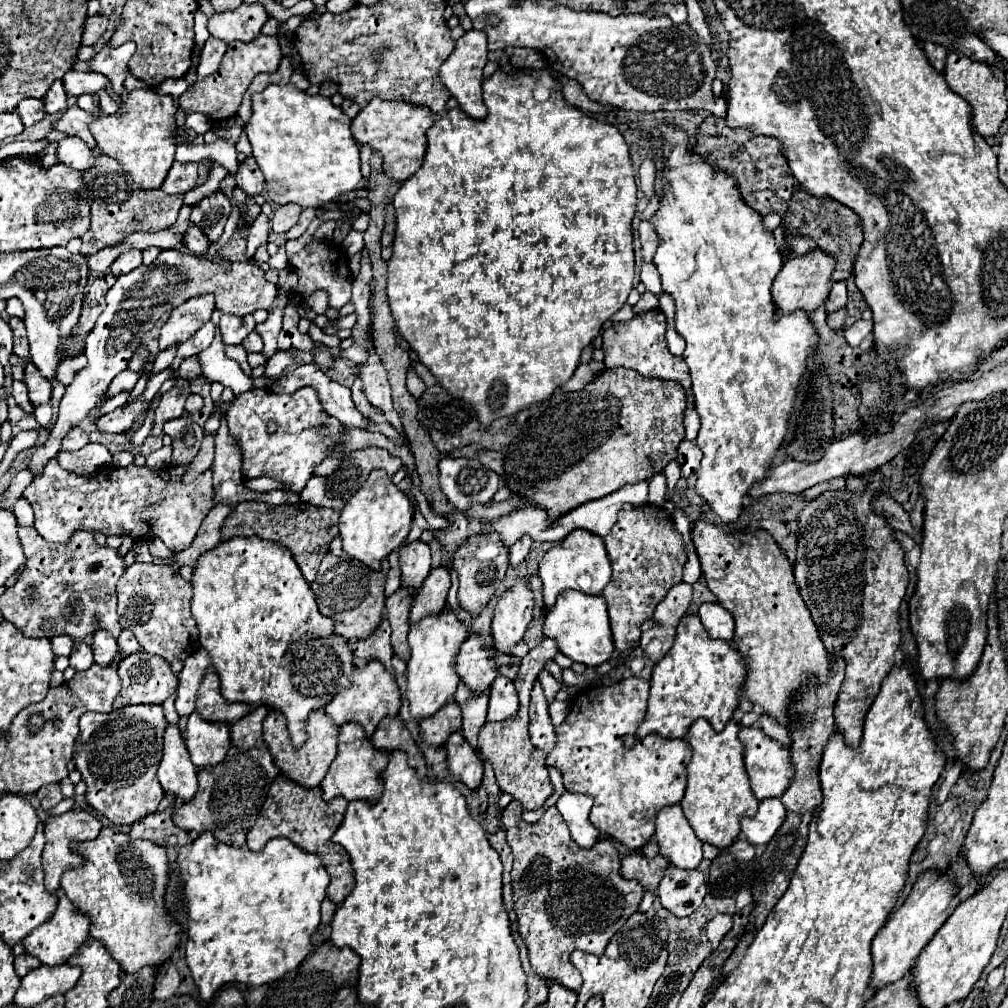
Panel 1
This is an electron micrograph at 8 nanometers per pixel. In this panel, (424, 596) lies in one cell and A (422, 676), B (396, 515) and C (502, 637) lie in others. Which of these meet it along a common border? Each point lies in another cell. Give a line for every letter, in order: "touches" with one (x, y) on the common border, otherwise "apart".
A: touches (427, 615)
B: apart
C: apart

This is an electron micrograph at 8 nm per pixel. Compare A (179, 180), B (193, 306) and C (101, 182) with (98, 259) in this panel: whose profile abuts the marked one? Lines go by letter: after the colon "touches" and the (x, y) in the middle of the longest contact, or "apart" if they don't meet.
A: apart
B: apart
C: touches (104, 247)

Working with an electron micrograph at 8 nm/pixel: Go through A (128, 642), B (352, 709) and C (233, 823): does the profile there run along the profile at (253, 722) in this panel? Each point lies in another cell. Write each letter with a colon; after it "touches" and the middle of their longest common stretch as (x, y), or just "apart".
A: apart
B: apart
C: touches (245, 747)

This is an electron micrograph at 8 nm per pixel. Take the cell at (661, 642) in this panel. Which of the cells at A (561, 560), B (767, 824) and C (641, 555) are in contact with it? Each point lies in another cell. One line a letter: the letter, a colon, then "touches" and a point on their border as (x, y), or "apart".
A: apart
B: apart
C: touches (664, 597)

